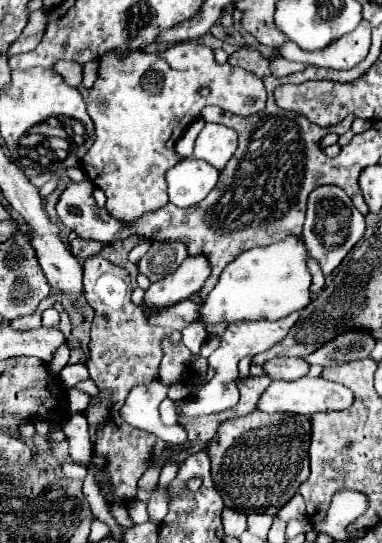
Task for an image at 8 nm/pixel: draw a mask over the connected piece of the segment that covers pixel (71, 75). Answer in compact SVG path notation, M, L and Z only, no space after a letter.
M60 60L54 64L54 70L70 84L70 86L80 86L82 84L82 66L78 62L70 60Z

